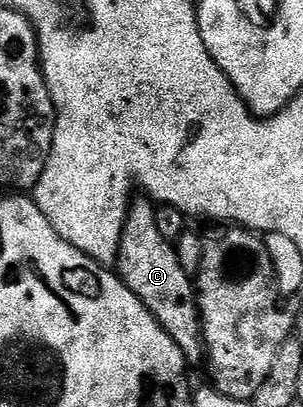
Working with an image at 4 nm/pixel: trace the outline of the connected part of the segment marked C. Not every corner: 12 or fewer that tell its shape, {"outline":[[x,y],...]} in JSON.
{"outline":[[133,198],[121,281],[189,364],[206,359],[193,276],[162,237],[153,200]]}

